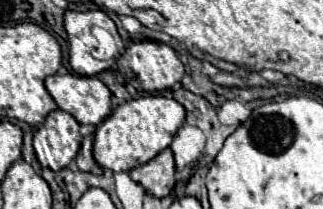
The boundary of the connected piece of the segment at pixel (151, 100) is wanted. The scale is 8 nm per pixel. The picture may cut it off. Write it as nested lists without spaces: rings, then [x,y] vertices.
[[[147,95],[139,99],[125,101],[117,105],[109,117],[97,127],[93,137],[93,157],[101,169],[111,169],[113,173],[131,171],[133,167],[145,165],[157,153],[171,145],[173,135],[185,121],[185,107],[175,99]]]

